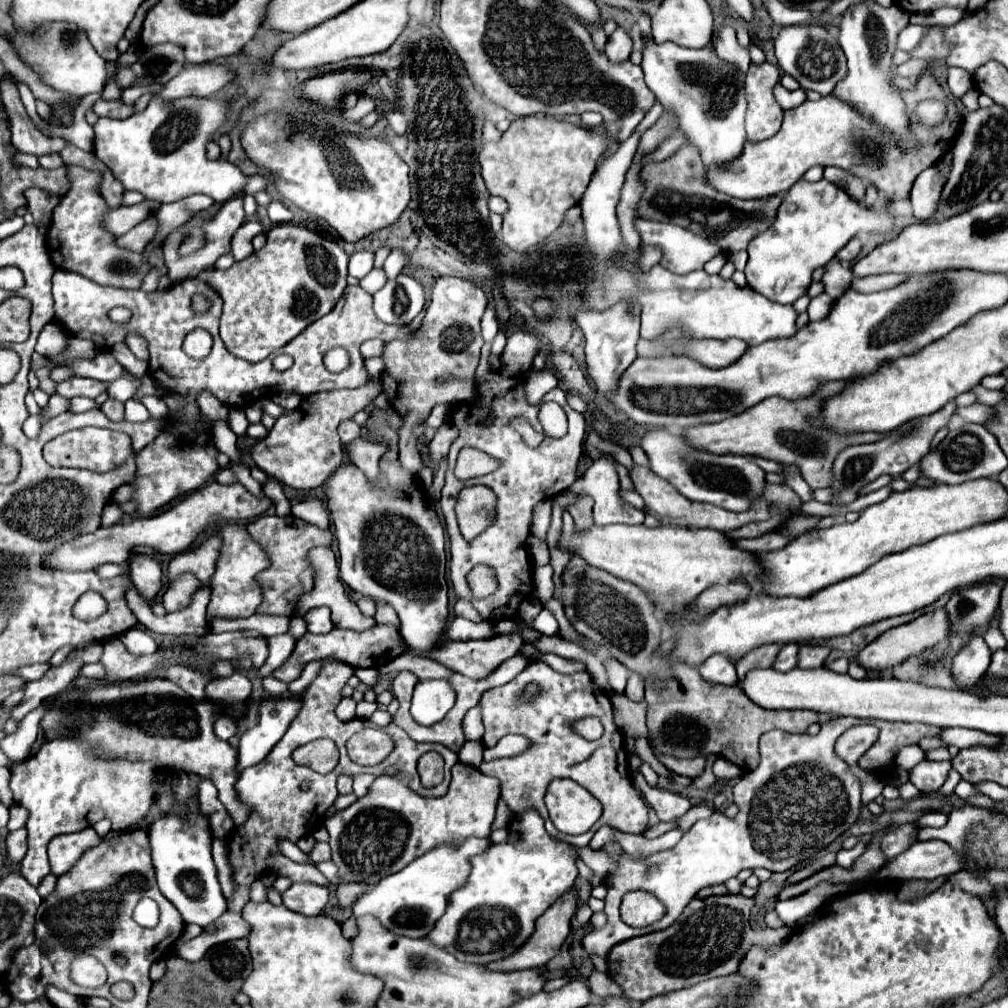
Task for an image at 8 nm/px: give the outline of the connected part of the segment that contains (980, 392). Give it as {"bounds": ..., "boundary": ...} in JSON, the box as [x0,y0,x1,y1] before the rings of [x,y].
{"bounds":[973,384,1007,406],"boundary":[[[981,384],[975,386],[973,392],[977,394],[977,400],[979,400],[981,404],[987,404],[987,406],[997,406],[997,404],[1001,404],[1001,402],[1007,400],[1007,396],[1005,396],[1001,390],[999,390],[999,392],[993,392],[993,390],[983,388]]]}

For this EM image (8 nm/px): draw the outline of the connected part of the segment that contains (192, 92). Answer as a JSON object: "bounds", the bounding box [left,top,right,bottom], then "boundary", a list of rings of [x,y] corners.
{"bounds":[157,64,233,102],"boundary":[[[215,64],[191,66],[191,68],[181,70],[167,84],[163,84],[157,96],[169,102],[177,98],[185,98],[185,96],[195,96],[195,98],[211,96],[217,90],[221,90],[231,78],[233,78],[233,72],[223,66],[215,66]]]}

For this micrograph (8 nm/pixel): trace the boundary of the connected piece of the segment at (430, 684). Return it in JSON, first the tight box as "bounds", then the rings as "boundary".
{"bounds":[411,680,455,724],"boundary":[[[419,680],[413,692],[411,716],[417,724],[441,722],[455,704],[455,692],[447,680]]]}

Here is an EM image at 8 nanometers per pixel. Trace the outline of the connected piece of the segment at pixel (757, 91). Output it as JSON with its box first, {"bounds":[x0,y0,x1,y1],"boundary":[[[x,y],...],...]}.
{"bounds":[745,64,783,142],"boundary":[[[751,64],[745,80],[745,98],[747,98],[747,118],[745,130],[749,142],[761,142],[777,134],[783,110],[773,96],[773,88],[779,82],[779,68],[773,64]]]}

